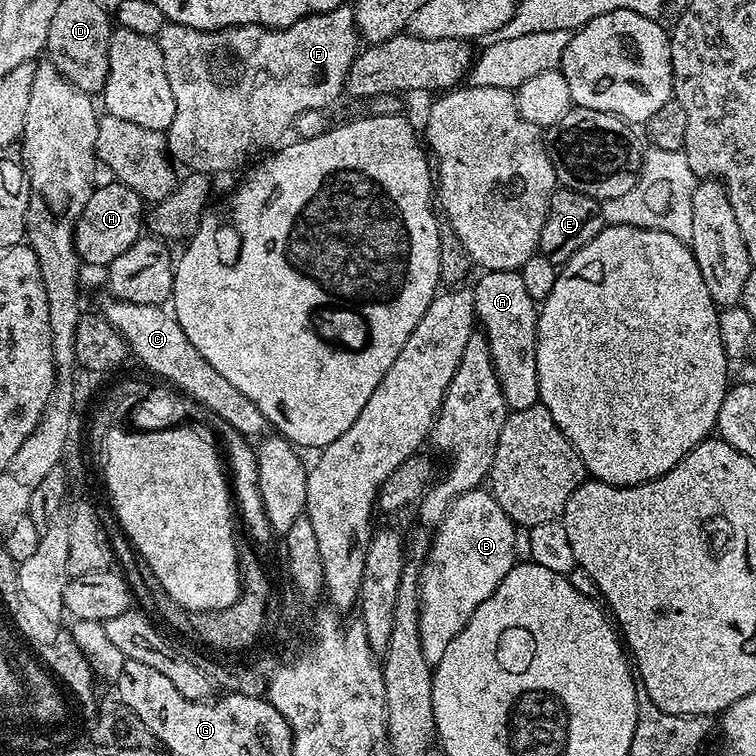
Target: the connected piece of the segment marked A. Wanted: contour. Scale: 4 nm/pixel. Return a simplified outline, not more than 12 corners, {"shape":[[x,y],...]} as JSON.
{"shape":[[519,271],[474,284],[475,319],[511,411],[540,399],[538,304]]}

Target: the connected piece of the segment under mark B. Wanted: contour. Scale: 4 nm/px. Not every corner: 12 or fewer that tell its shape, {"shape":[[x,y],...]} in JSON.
{"shape":[[483,487],[435,529],[420,637],[436,665],[510,574],[517,525]]}

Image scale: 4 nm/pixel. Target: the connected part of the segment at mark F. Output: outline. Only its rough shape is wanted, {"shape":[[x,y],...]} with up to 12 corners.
{"shape":[[347,6],[154,39],[185,169],[228,172],[343,97]]}

